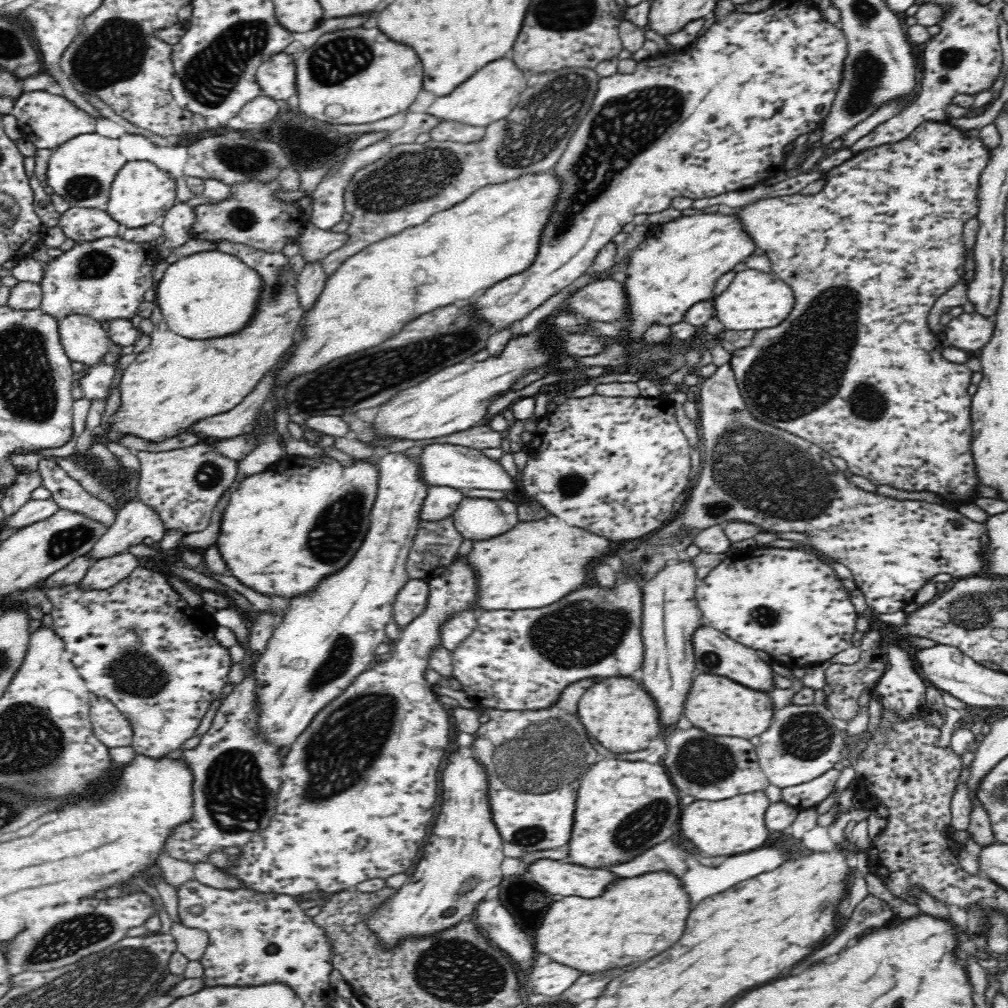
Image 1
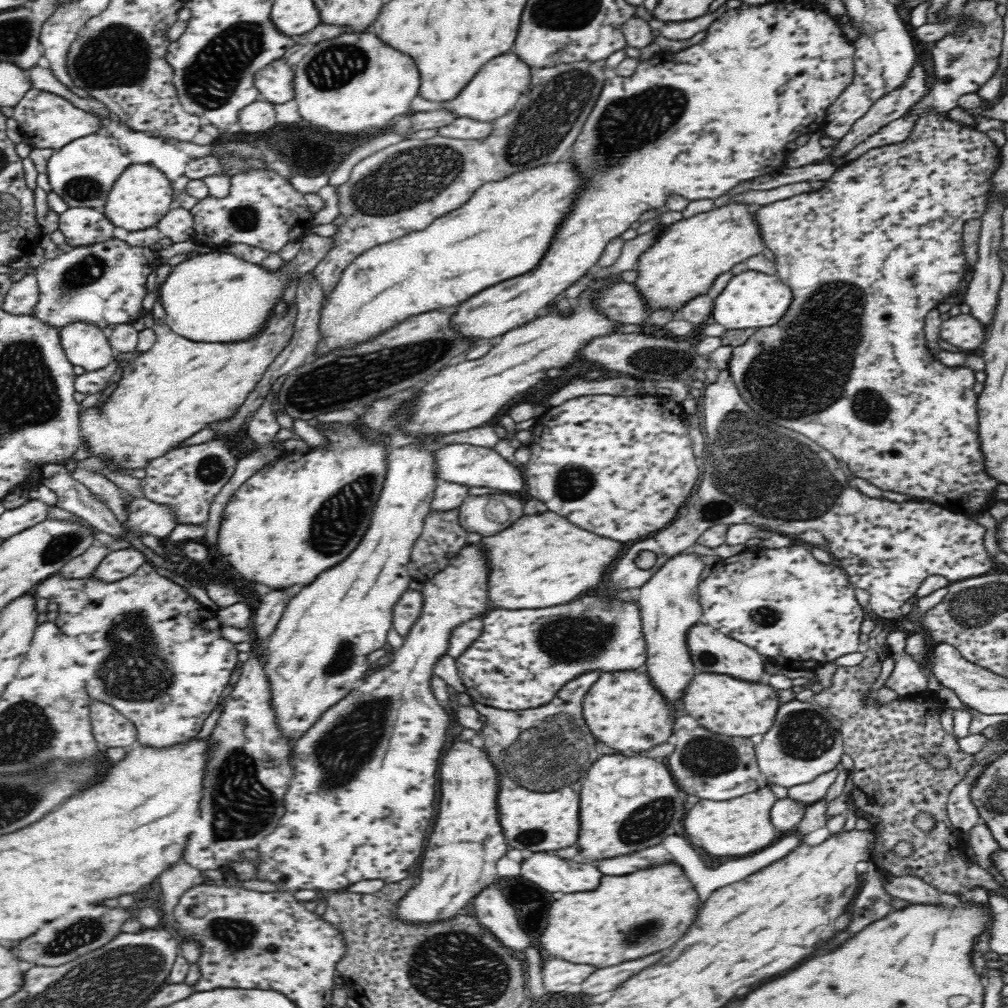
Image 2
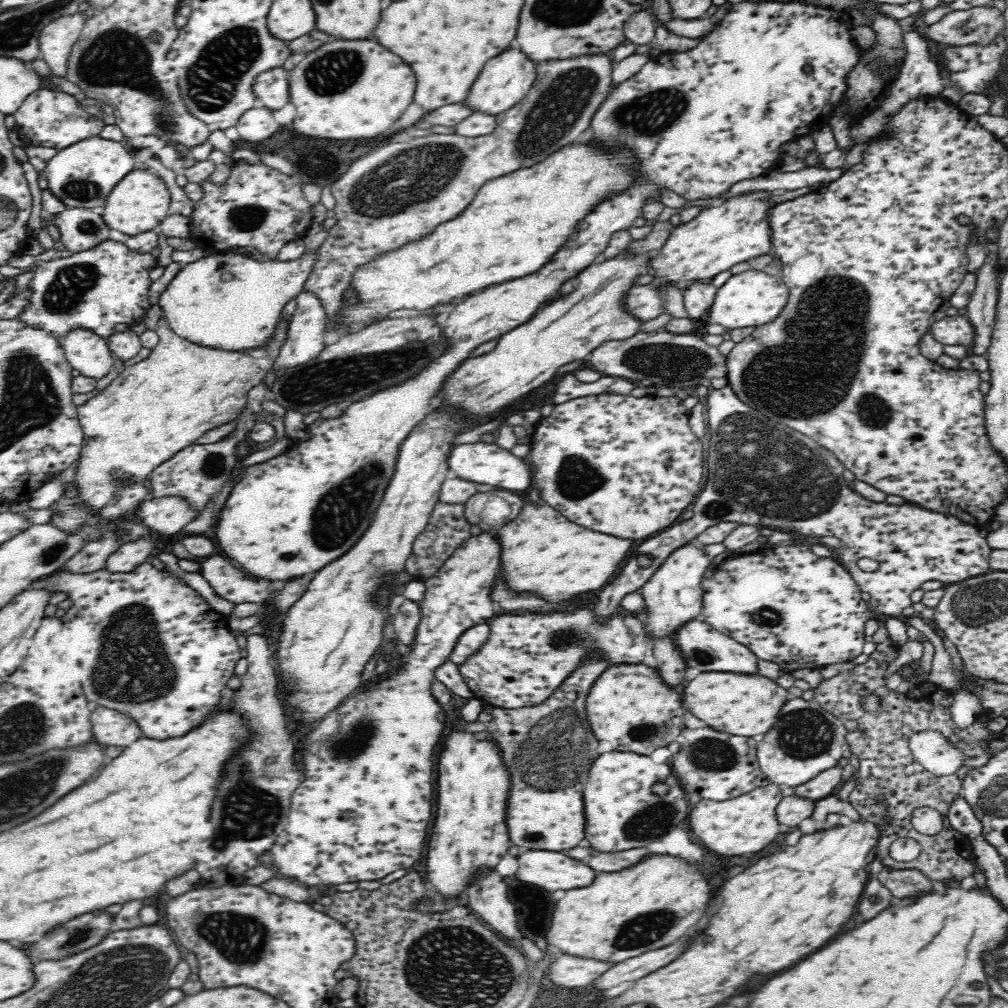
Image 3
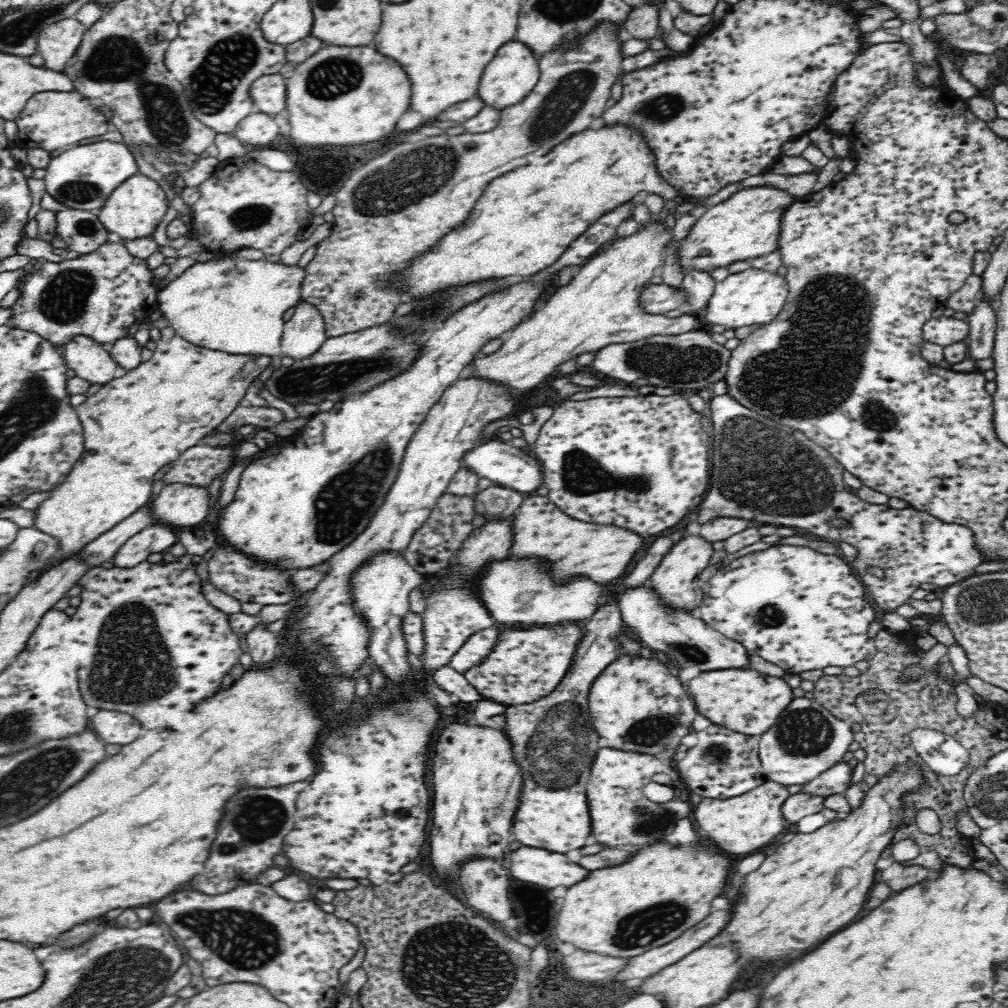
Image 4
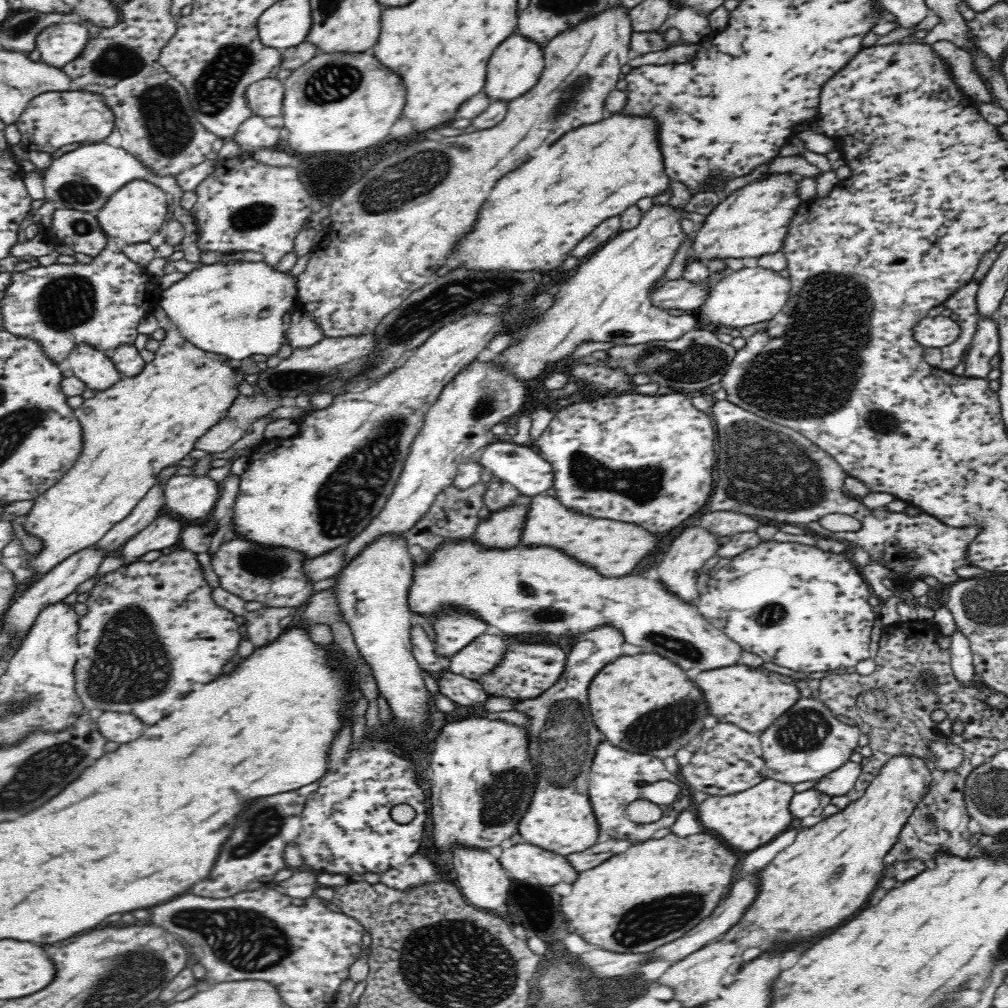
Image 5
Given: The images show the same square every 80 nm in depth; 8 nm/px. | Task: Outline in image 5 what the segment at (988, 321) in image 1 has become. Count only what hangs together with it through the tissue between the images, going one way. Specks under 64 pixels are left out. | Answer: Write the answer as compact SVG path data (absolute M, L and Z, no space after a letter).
M937 315L922 318L912 326L912 335L923 347L942 348L952 344L960 334L960 327L950 317Z

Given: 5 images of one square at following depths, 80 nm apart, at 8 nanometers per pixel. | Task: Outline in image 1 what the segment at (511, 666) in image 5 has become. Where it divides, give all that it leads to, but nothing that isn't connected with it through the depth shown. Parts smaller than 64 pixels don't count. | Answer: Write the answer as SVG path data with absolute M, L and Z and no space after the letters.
M616 576L616 584L612 588L598 587L591 585L590 587L580 588L576 592L572 592L570 596L566 596L564 600L556 602L548 606L543 606L539 609L524 609L524 610L488 610L478 612L477 627L456 647L456 650L451 653L453 663L453 676L466 692L468 698L479 707L498 709L503 711L513 710L540 710L552 706L562 690L570 686L572 682L578 682L582 678L594 676L596 678L606 678L608 676L632 676L632 672L636 672L642 667L644 662L644 647L643 638L641 635L642 628L642 591L640 586L643 584L642 579L621 579Z

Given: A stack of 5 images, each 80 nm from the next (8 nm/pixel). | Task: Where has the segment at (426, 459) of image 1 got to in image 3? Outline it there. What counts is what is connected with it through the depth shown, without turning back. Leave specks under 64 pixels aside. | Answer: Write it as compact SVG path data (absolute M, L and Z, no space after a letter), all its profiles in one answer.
M482 442L475 444L456 445L452 449L449 462L452 476L459 476L480 484L492 484L498 489L504 490L528 490L533 488L532 464L527 458L514 456L511 450L498 446L495 442Z

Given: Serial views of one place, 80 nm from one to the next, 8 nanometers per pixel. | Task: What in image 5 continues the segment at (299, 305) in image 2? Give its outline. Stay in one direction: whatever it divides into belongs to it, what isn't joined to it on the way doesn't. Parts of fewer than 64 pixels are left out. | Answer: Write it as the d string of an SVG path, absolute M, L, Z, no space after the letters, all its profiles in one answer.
M300 309L291 310L291 322L285 329L285 336L292 342L293 350L314 346L324 338L320 325L312 321L308 313L300 312Z

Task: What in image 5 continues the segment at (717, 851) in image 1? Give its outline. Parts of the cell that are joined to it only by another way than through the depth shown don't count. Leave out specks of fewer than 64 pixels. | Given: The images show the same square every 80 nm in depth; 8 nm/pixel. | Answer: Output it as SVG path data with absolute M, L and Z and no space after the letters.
M766 778L760 784L752 786L752 790L704 799L700 806L696 806L697 814L702 818L704 830L720 834L736 850L750 852L780 836L794 822L794 816L790 814L790 800L794 793L792 784Z

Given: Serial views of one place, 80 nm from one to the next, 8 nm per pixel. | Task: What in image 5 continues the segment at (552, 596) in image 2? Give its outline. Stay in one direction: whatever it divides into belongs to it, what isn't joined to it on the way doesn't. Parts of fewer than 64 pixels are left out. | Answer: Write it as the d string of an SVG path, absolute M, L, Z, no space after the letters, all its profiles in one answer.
M553 493L539 494L529 500L526 526L521 534L521 544L556 546L584 564L592 564L604 576L626 576L636 570L646 558L658 548L658 536L650 534L642 526L628 522L612 522L604 518L582 516L572 508L564 506Z

